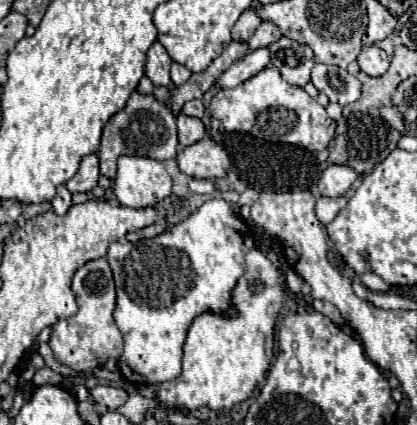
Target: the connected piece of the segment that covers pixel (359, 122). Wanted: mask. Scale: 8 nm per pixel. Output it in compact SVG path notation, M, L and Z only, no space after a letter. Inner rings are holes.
M363 112L349 114L347 118L341 118L341 122L337 126L337 134L329 146L329 162L349 166L357 174L363 174L365 170L375 168L391 150L395 150L399 138L401 138L401 134L397 130L393 130L377 114L363 114Z

